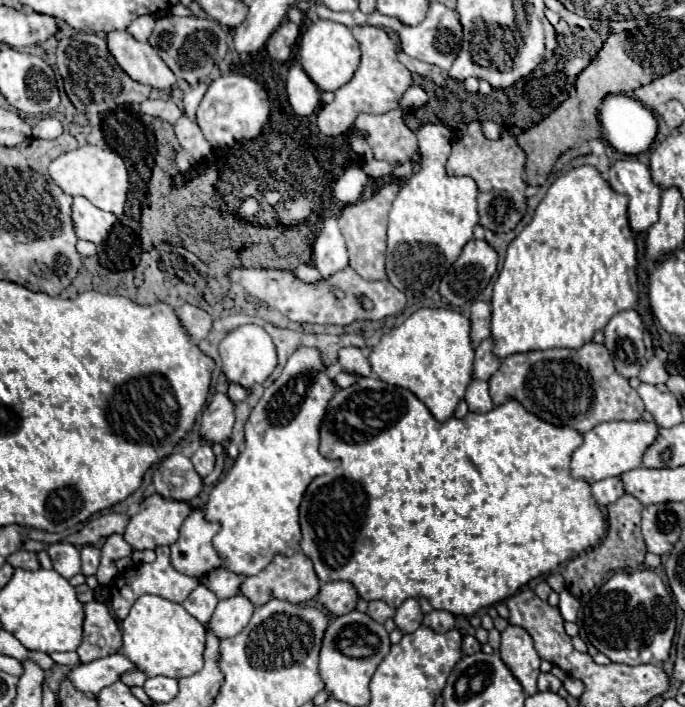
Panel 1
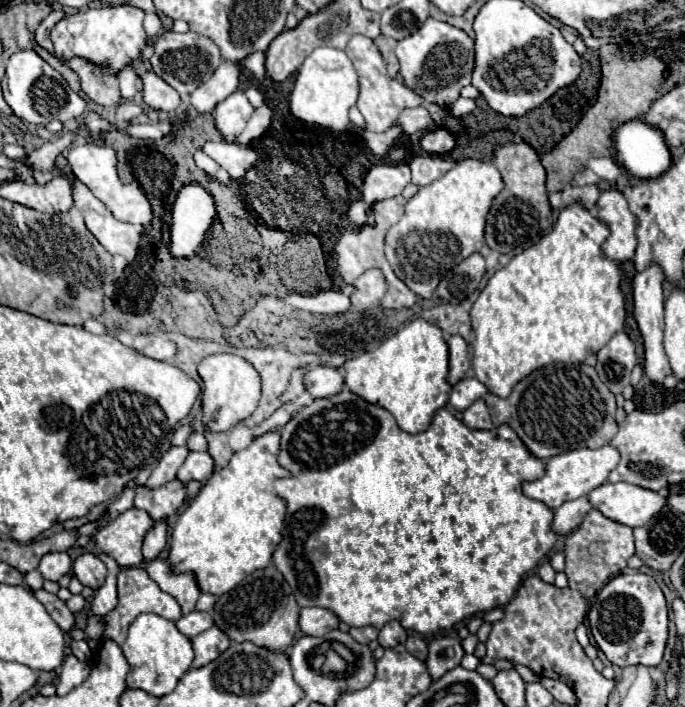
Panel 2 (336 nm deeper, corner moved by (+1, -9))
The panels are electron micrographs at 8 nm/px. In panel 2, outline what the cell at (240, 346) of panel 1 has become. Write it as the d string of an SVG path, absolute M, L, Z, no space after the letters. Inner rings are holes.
M217 353L205 357L197 367L203 379L203 421L211 431L225 431L247 419L259 405L261 379L255 367L233 353Z

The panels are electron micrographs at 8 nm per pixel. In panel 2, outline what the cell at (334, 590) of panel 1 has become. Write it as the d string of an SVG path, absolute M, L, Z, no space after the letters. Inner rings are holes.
M303 607L299 615L299 627L305 635L325 635L331 629L337 629L339 617L325 607Z

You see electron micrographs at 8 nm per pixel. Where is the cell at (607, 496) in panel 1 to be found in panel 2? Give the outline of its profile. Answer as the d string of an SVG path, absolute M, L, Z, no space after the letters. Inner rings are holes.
M579 497L573 501L563 503L559 509L555 509L555 519L553 519L553 529L559 535L567 535L573 529L579 527L579 523L583 521L583 517L593 509L593 505L589 503L587 497Z

